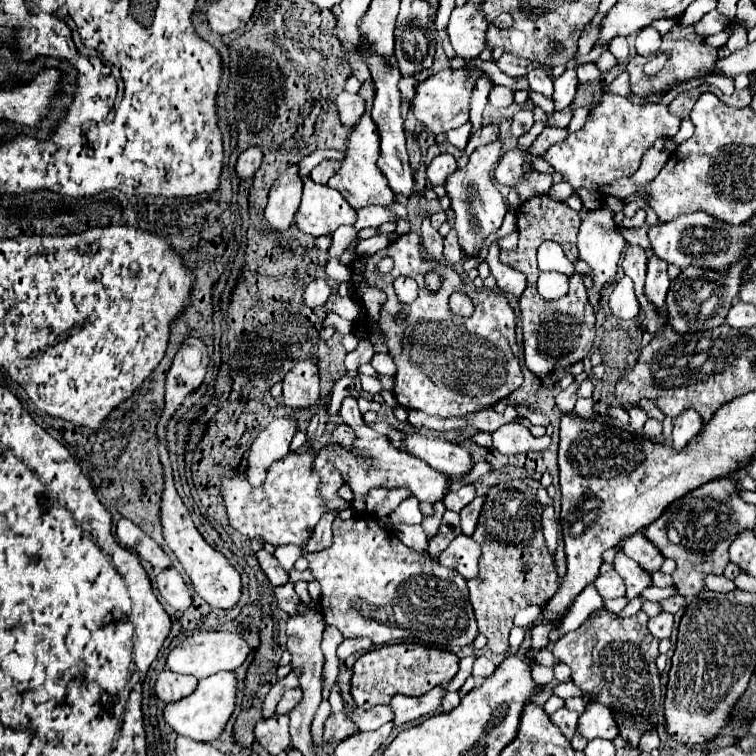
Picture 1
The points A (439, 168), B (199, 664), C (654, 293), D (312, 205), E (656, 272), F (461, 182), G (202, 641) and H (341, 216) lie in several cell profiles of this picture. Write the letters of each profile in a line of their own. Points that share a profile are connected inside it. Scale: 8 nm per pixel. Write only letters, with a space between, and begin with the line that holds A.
A
B G
C E
D H
F

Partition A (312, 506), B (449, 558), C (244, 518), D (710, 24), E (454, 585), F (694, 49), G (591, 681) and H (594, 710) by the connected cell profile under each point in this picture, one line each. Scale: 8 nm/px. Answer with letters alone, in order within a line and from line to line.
A C
B
D
E
F
G
H

